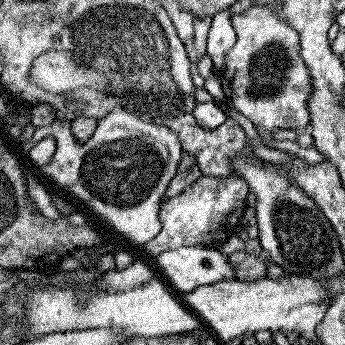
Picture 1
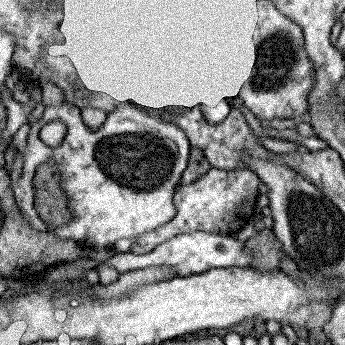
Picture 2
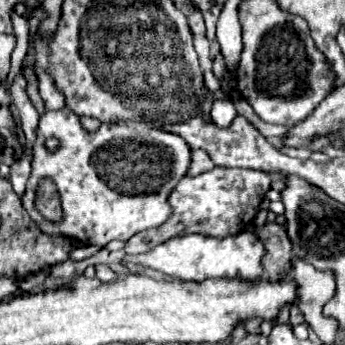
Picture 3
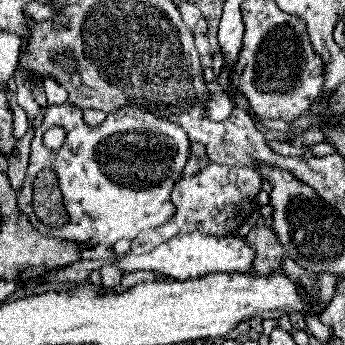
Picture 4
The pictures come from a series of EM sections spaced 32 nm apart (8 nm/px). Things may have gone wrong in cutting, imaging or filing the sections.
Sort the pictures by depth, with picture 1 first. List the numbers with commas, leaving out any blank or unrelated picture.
1, 2, 4, 3

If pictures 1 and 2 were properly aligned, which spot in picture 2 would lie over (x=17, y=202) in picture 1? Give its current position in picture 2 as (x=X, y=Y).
(x=6, y=213)

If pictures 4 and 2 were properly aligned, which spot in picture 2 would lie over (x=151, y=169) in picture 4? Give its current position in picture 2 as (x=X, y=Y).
(x=152, y=172)

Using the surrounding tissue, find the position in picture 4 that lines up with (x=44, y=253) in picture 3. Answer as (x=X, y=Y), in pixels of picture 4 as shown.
(x=45, y=254)

